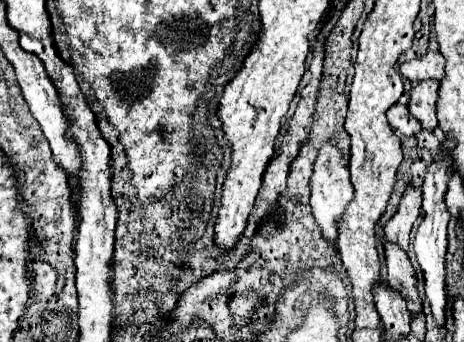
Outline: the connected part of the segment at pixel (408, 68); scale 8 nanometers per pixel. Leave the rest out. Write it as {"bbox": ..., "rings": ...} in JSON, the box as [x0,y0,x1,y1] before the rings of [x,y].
{"bbox":[400,51,444,83],"rings":[[[428,51],[420,59],[402,63],[400,73],[406,79],[410,79],[412,83],[418,83],[418,81],[424,81],[424,79],[440,81],[444,77],[444,57],[438,51]]]}

